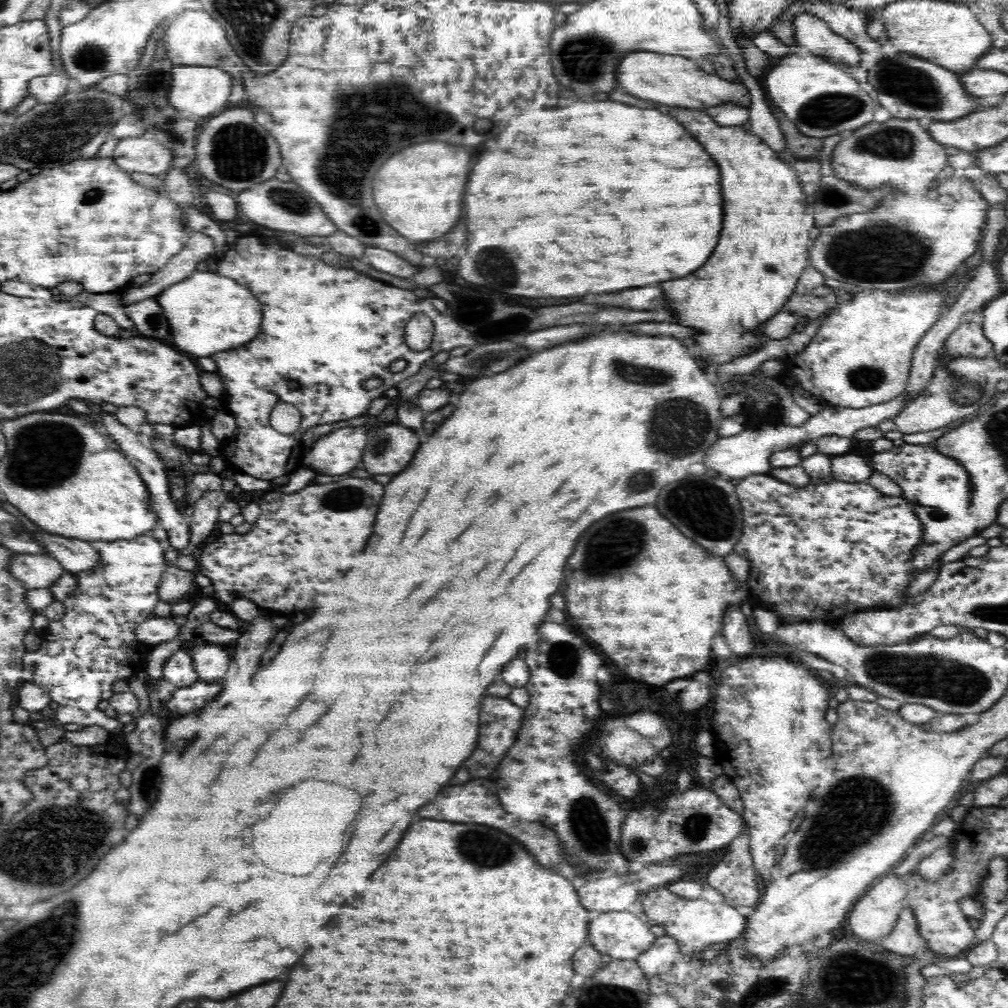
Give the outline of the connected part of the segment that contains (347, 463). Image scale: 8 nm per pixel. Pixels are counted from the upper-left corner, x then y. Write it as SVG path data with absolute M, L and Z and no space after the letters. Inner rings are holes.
M346 427L325 434L306 454L304 464L318 474L348 474L362 460L368 436L366 427Z

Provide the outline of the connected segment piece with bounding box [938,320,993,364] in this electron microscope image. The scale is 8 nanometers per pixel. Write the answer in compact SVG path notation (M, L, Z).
M965 321L952 332L939 355L939 364L960 357L982 358L990 355L993 344L985 337L979 323Z

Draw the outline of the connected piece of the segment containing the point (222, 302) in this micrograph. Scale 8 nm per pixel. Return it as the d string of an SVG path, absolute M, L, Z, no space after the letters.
M194 272L190 278L168 286L160 292L155 299L162 305L164 316L170 323L171 343L184 354L193 358L210 356L220 350L230 350L250 342L260 332L262 322L262 304L254 298L248 288L238 284L234 279L222 278L214 272Z

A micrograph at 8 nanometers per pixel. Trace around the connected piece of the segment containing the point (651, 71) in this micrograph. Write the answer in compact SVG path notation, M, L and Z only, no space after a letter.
M630 52L623 54L617 68L618 86L644 100L654 100L660 104L682 108L708 108L730 102L749 109L749 89L744 84L723 80L716 74L708 74L699 69L698 62L693 59L671 54Z

